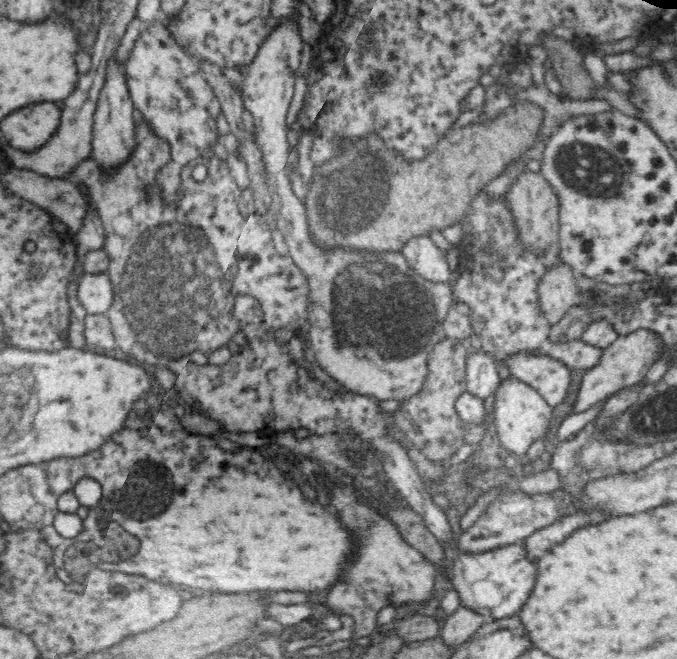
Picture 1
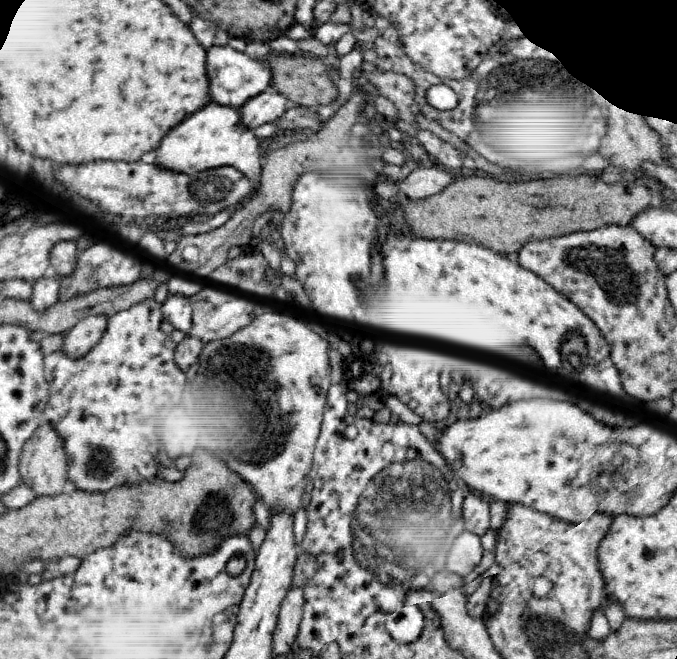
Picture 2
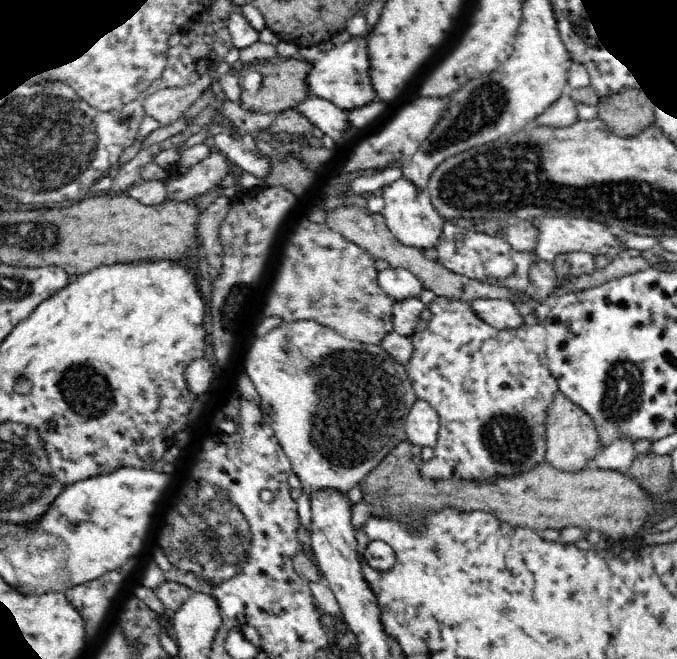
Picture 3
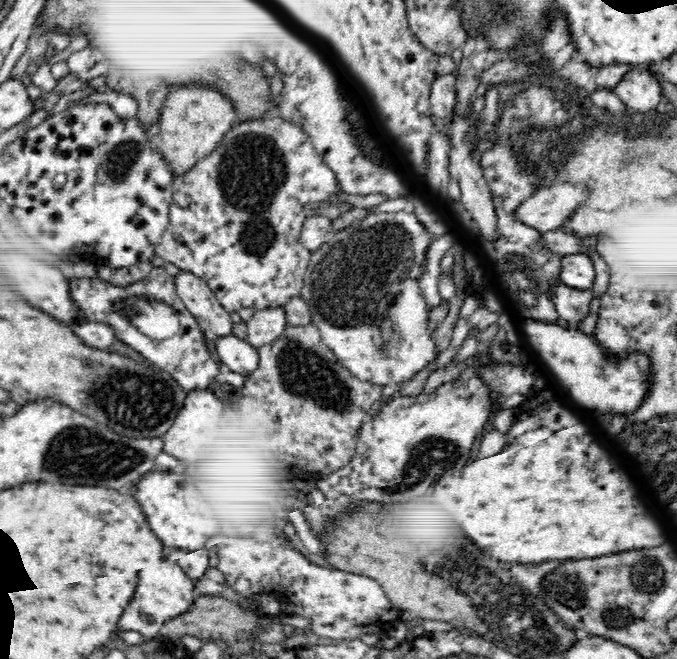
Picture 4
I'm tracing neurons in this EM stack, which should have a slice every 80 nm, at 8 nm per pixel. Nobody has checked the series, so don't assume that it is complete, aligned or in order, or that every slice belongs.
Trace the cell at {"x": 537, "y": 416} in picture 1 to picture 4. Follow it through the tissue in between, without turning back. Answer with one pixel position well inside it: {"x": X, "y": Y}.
{"x": 190, "y": 438}

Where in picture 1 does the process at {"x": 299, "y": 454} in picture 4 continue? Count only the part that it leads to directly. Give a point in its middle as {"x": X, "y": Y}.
{"x": 431, "y": 421}

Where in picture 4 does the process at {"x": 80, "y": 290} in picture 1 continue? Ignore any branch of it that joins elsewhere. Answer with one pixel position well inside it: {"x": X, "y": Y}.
{"x": 576, "y": 272}

